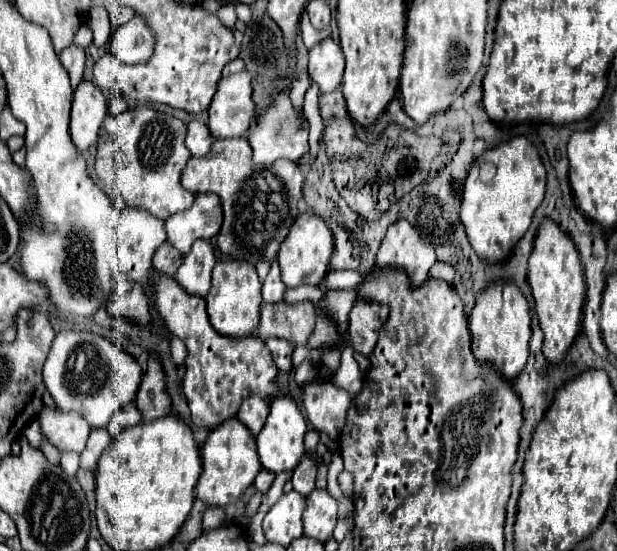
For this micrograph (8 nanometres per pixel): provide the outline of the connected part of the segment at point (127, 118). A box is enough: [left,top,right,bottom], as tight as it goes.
[96,107,194,219]

